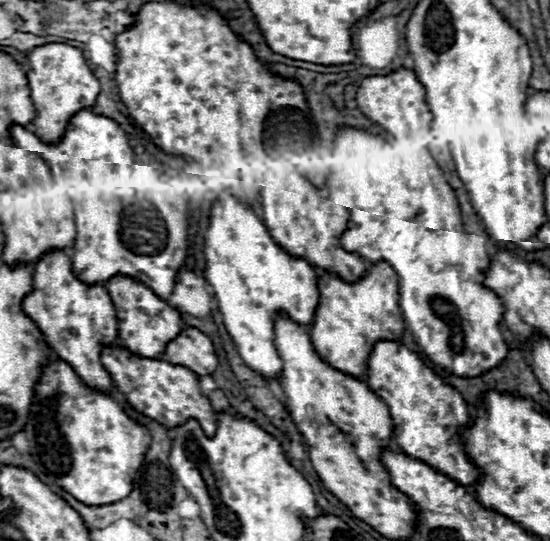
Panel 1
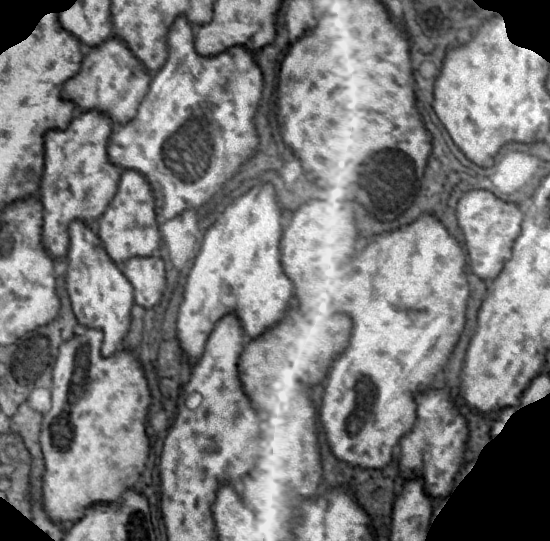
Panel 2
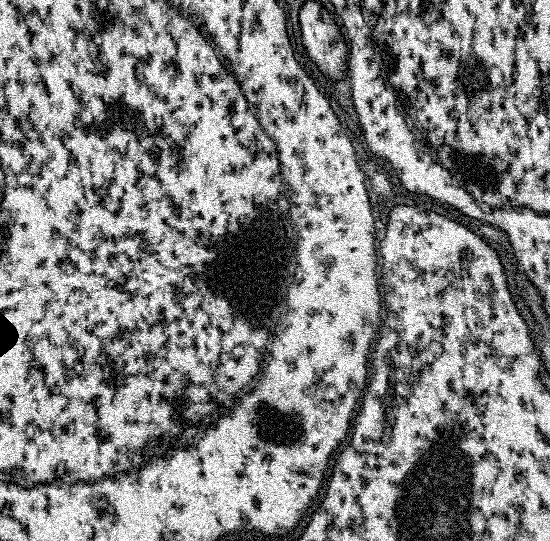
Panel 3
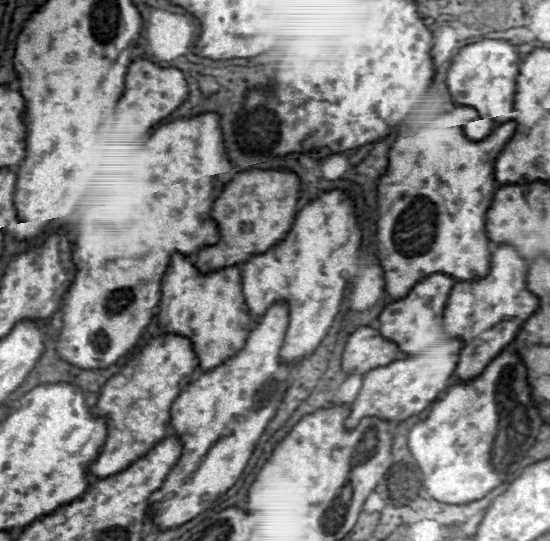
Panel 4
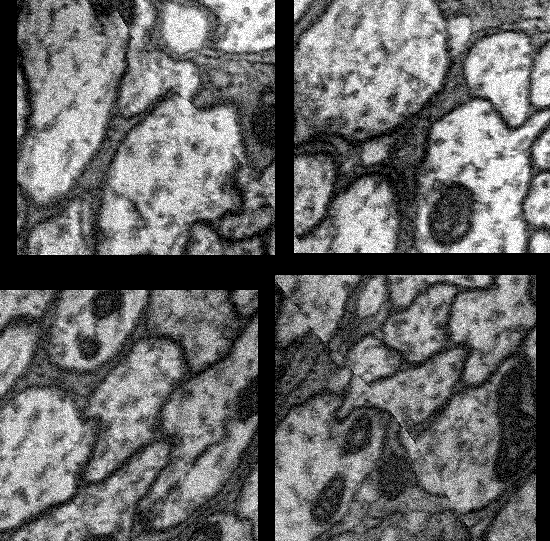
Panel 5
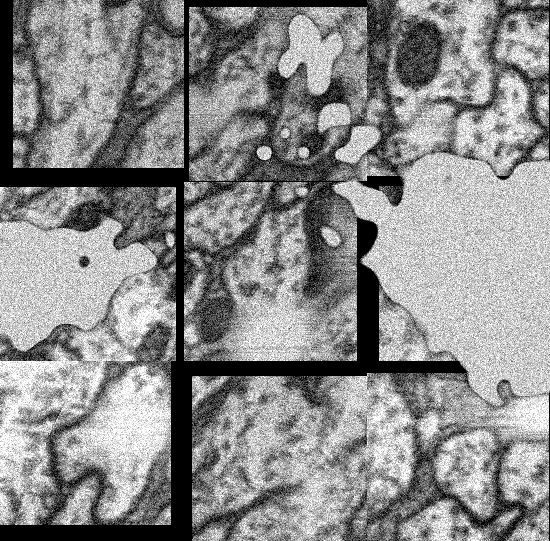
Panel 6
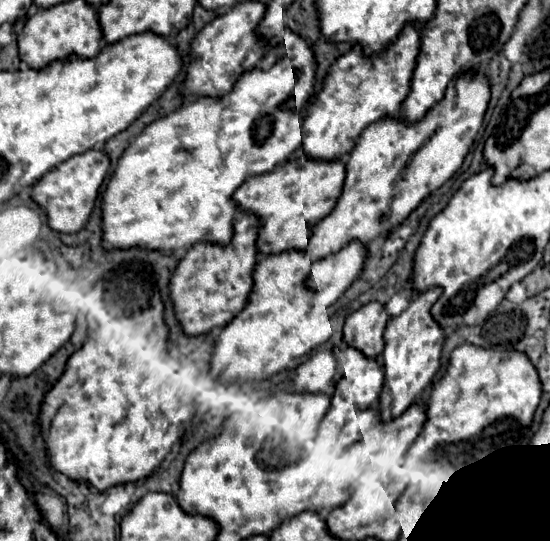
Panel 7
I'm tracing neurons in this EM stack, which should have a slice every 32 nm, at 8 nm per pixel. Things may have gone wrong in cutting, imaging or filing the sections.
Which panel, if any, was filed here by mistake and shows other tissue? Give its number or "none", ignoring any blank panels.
3

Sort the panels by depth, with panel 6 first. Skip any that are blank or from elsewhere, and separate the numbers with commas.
6, 5, 4, 7, 1, 2

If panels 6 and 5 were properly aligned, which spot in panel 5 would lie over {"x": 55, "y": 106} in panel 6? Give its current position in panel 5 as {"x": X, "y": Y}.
{"x": 45, "y": 111}

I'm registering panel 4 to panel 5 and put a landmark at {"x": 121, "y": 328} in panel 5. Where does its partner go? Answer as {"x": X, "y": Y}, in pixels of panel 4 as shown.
{"x": 135, "y": 320}

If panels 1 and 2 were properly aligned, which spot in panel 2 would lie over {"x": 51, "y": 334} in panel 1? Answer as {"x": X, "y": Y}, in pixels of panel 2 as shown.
{"x": 50, "y": 170}

